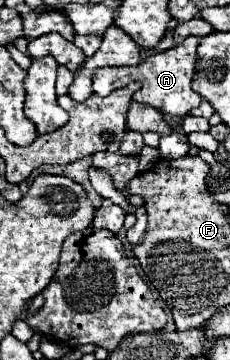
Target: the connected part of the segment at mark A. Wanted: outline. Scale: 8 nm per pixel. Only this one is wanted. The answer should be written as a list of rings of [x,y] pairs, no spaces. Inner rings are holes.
[[[189,36],[183,40],[183,44],[153,54],[145,58],[135,68],[99,68],[93,76],[93,90],[99,96],[107,96],[113,90],[119,90],[121,86],[127,86],[129,82],[141,82],[141,90],[135,94],[135,102],[147,104],[157,108],[159,112],[167,116],[187,116],[193,108],[201,104],[201,96],[191,90],[191,78],[195,74],[195,50],[197,50],[199,38]]]

